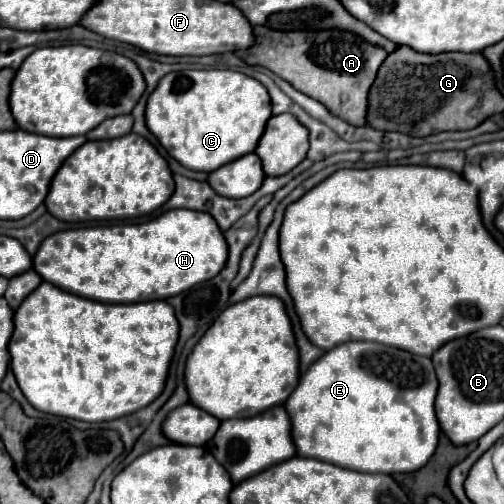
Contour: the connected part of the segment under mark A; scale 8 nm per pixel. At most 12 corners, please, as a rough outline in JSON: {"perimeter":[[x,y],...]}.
{"perimeter":[[255,28],[265,66],[349,124],[387,58],[353,32]]}

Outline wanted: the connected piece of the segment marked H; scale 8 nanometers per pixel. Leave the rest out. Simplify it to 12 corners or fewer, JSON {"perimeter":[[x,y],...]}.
{"perimeter":[[203,212],[93,220],[33,270],[99,302],[167,300],[217,276]]}

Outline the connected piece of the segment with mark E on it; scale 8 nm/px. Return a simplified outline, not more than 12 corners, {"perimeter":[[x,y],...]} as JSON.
{"perimeter":[[339,344],[285,402],[295,452],[415,472],[431,358]]}

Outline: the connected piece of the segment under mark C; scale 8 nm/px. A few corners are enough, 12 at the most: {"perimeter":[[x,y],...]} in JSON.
{"perimeter":[[183,70],[147,100],[147,128],[185,168],[257,148],[267,88]]}

